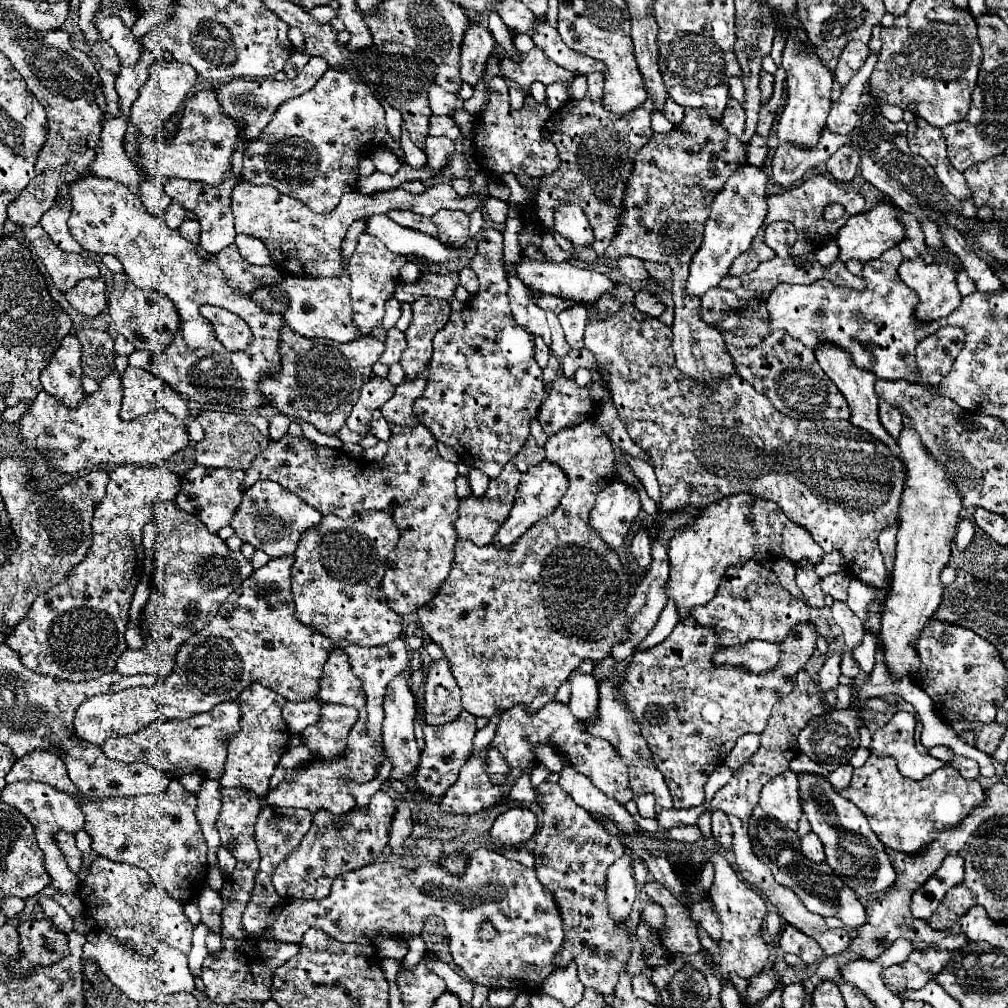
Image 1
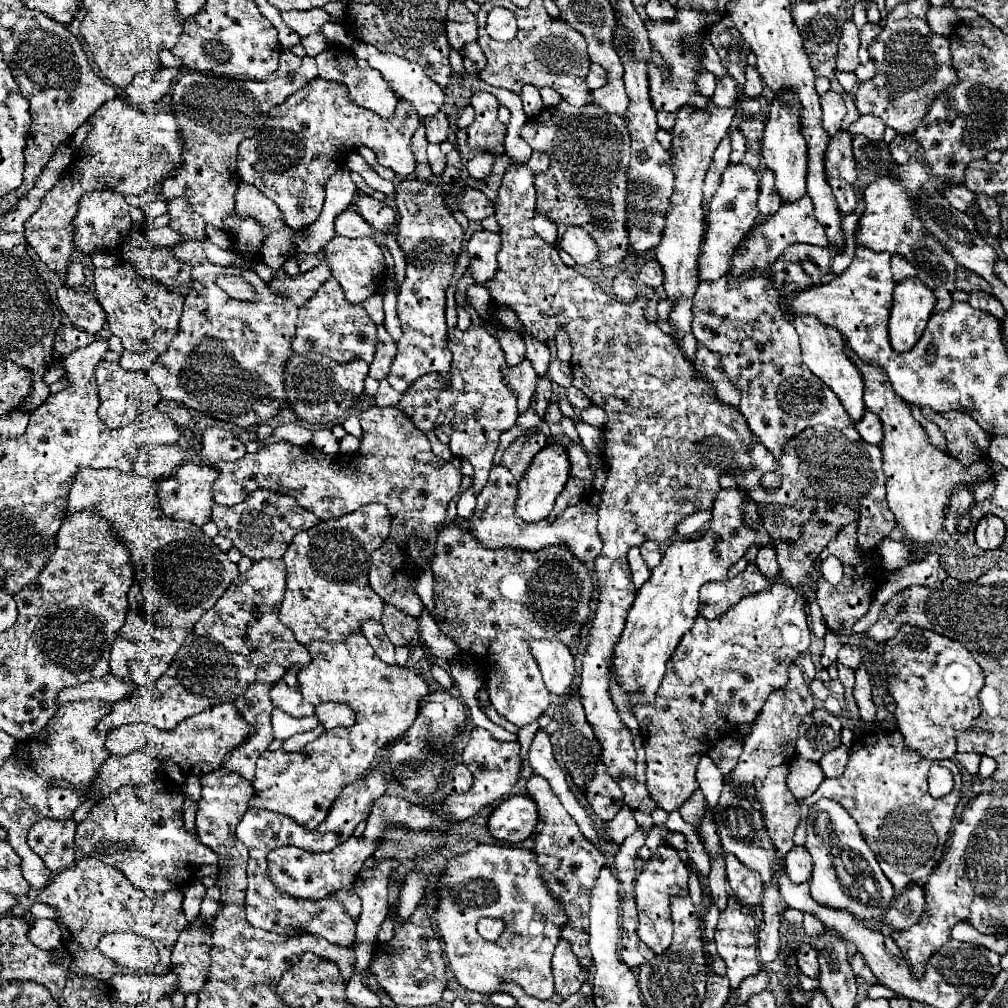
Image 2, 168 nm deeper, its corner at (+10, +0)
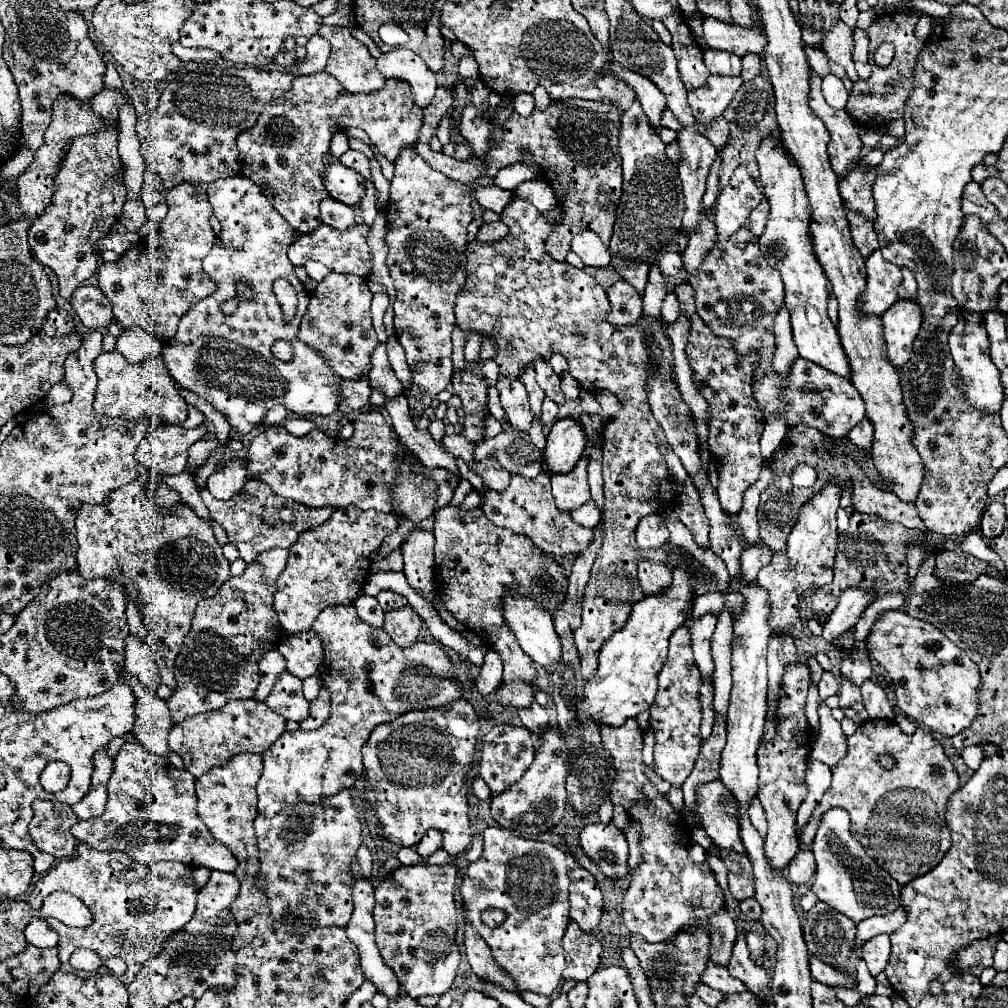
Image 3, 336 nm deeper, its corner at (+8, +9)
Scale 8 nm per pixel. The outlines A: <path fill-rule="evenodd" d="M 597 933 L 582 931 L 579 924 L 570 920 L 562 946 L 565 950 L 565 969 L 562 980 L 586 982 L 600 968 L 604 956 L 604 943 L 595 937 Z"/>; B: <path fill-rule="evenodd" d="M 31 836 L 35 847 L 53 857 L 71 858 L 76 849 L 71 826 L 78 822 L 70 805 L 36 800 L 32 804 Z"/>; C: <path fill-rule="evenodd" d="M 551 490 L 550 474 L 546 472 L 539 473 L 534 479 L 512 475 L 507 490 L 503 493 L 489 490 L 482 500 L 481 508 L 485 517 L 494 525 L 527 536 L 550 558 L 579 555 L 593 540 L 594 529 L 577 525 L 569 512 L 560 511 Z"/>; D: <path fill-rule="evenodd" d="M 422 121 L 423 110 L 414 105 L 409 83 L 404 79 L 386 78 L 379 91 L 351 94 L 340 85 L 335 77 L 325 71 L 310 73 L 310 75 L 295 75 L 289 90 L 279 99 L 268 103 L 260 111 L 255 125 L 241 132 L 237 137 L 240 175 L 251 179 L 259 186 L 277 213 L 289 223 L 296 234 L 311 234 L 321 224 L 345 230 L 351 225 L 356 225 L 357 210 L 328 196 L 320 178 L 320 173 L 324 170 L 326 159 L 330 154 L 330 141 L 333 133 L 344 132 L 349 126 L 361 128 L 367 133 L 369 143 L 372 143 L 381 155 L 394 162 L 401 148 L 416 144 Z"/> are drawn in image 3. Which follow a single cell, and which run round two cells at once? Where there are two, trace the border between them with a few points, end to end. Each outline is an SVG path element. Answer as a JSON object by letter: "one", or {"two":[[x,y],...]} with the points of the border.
{"A":"one","B":"one","C":"one","D":{"two":[[328,196],[318,205],[319,218],[322,223]]}}

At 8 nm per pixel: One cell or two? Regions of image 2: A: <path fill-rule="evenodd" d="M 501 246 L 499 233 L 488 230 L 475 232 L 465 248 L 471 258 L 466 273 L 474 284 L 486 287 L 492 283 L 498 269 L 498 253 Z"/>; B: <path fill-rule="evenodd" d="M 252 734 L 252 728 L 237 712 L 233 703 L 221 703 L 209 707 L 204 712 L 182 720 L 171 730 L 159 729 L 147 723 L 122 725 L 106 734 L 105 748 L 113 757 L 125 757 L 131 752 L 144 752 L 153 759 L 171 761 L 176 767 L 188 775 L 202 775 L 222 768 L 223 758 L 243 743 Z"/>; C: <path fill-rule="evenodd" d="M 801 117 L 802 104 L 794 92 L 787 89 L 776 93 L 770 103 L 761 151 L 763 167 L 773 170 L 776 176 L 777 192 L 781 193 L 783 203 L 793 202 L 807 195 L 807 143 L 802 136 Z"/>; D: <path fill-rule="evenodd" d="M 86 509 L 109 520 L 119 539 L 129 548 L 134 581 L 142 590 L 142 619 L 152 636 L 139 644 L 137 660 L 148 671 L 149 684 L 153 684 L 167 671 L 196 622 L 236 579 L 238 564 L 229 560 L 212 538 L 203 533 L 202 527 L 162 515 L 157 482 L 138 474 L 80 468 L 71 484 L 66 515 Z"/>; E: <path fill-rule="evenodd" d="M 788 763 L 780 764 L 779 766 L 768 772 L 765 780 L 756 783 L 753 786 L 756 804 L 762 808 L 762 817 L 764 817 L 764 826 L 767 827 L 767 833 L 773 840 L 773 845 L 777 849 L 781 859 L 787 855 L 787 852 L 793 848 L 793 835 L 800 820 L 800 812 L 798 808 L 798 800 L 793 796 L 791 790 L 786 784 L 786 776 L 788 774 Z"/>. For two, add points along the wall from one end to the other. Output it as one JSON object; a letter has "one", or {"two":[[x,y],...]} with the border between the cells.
{"A":"one","B":"one","C":"one","D":"one","E":"one"}

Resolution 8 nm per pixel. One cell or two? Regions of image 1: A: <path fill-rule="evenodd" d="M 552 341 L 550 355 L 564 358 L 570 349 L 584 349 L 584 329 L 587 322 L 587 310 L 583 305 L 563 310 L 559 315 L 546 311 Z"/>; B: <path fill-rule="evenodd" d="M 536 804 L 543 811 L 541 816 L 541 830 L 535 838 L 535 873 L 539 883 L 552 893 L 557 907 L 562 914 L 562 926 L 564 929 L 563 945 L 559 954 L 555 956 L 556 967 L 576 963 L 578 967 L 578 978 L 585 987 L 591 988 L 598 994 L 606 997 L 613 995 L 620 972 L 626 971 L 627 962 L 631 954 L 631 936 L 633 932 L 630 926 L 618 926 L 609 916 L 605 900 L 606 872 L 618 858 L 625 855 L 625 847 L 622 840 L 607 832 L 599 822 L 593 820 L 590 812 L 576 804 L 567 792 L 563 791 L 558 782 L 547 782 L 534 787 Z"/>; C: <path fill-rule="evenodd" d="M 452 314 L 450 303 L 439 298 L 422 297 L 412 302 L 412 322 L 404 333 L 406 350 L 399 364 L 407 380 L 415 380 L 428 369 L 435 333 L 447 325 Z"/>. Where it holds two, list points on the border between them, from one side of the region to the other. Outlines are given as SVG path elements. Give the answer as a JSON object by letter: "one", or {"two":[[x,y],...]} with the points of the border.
{"A":{"two":[[558,315],[558,322],[570,348]]},"B":"one","C":"one"}

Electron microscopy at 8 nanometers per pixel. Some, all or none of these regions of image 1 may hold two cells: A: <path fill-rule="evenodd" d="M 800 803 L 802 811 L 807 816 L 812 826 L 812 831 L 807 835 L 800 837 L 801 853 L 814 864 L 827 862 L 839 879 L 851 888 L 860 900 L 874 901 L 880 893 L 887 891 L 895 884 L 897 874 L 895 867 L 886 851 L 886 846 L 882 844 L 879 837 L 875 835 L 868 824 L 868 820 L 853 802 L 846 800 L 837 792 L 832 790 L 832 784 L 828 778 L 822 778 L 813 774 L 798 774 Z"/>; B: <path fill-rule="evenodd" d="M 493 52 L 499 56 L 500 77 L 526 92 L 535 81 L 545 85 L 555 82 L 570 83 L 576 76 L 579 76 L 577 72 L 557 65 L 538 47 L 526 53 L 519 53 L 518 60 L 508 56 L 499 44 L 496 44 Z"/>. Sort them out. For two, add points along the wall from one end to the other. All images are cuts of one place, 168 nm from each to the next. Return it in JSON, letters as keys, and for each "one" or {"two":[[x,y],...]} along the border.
{"A":{"two":[[812,831],[822,844],[825,861]]},"B":"one"}

